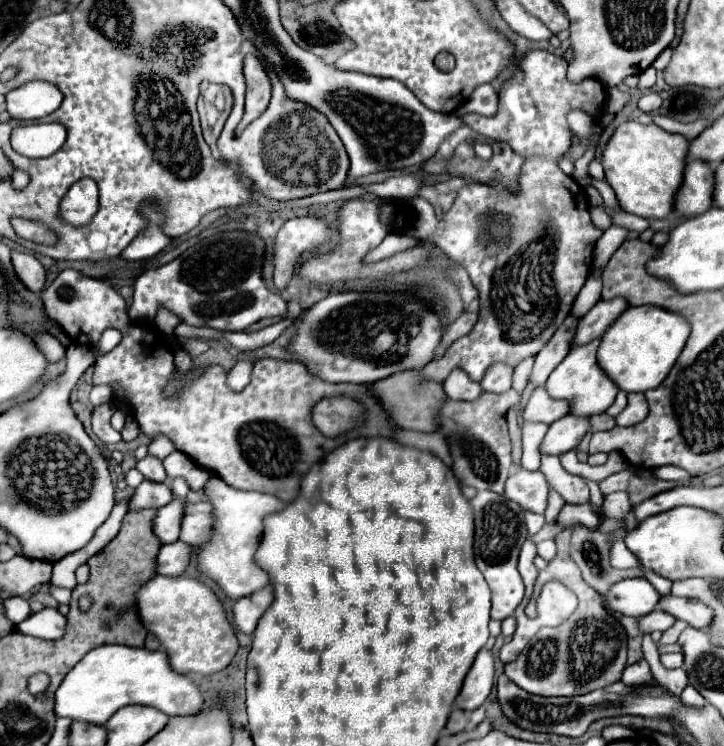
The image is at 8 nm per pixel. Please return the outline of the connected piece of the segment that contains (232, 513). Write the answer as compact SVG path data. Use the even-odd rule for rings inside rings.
M211 478L205 490L215 508L215 530L211 542L201 546L199 570L213 578L231 600L239 600L269 584L267 572L255 564L255 552L263 536L263 518L273 512L281 512L287 504L271 494L235 490L219 478Z

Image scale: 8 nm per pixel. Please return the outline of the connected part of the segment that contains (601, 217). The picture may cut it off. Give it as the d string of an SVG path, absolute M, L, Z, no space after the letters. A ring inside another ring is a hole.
M591 208L591 218L593 218L593 224L601 230L607 230L613 224L611 216L603 208Z

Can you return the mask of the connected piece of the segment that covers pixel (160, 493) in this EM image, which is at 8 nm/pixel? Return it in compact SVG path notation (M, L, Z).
M143 480L139 488L135 488L133 496L129 498L129 510L139 508L161 508L173 500L173 494L167 484L155 484L149 480Z

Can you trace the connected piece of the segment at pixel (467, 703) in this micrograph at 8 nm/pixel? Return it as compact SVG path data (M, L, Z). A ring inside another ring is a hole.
M481 650L463 682L463 688L455 700L455 706L465 710L465 712L473 712L475 708L479 708L493 686L493 678L495 678L495 670L493 670L493 654L491 650Z

